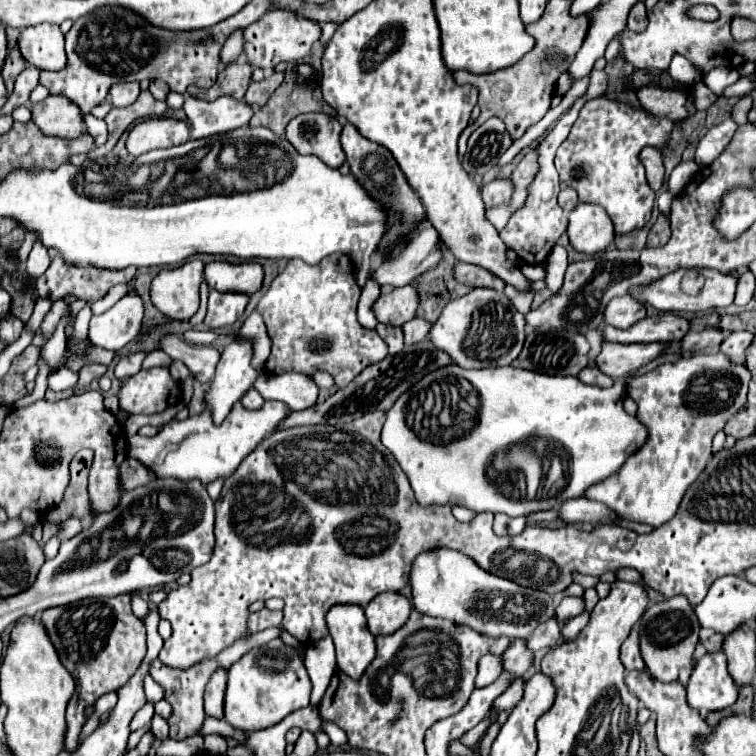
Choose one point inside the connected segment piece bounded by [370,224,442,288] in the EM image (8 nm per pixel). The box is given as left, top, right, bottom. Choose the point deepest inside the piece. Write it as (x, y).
(423, 253)

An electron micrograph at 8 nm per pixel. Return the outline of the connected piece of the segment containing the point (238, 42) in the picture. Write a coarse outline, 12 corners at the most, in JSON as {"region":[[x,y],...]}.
{"region":[[242,32],[226,40],[220,68],[236,62],[242,54]]}

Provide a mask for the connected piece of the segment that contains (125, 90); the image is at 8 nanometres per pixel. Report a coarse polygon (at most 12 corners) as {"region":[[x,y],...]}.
{"region":[[140,84],[112,86],[110,102],[118,108],[130,106],[140,94]]}

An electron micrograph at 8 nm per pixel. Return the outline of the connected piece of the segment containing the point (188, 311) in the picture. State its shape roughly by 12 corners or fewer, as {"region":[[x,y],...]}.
{"region":[[200,260],[160,270],[154,306],[190,320],[200,304]]}

